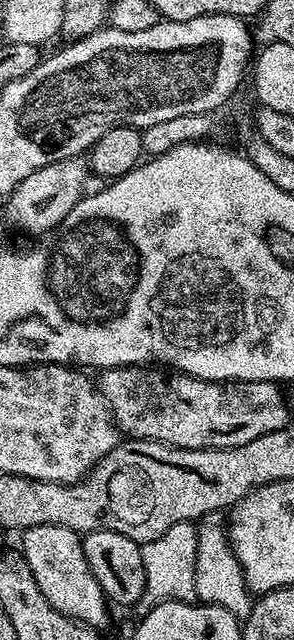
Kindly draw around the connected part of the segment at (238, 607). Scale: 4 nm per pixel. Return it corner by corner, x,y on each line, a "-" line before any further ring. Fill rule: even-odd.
211,512
208,516
201,516
196,524
196,533
198,534
198,558
194,574
196,600
201,604
213,604
222,610
230,610
230,614
234,614
234,618
241,622
247,620
252,612
254,600
244,580
242,566
233,554
232,543
228,540
225,513

